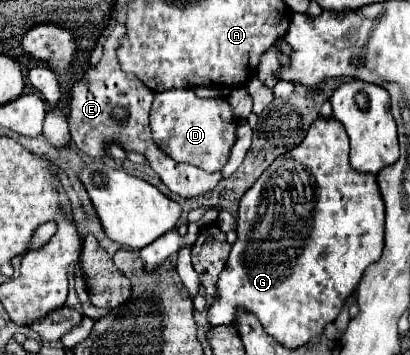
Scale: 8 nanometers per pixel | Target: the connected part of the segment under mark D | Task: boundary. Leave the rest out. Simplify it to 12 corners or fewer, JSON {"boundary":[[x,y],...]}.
{"boundary":[[159,92],[153,140],[207,172],[225,166],[237,118],[225,98]]}

